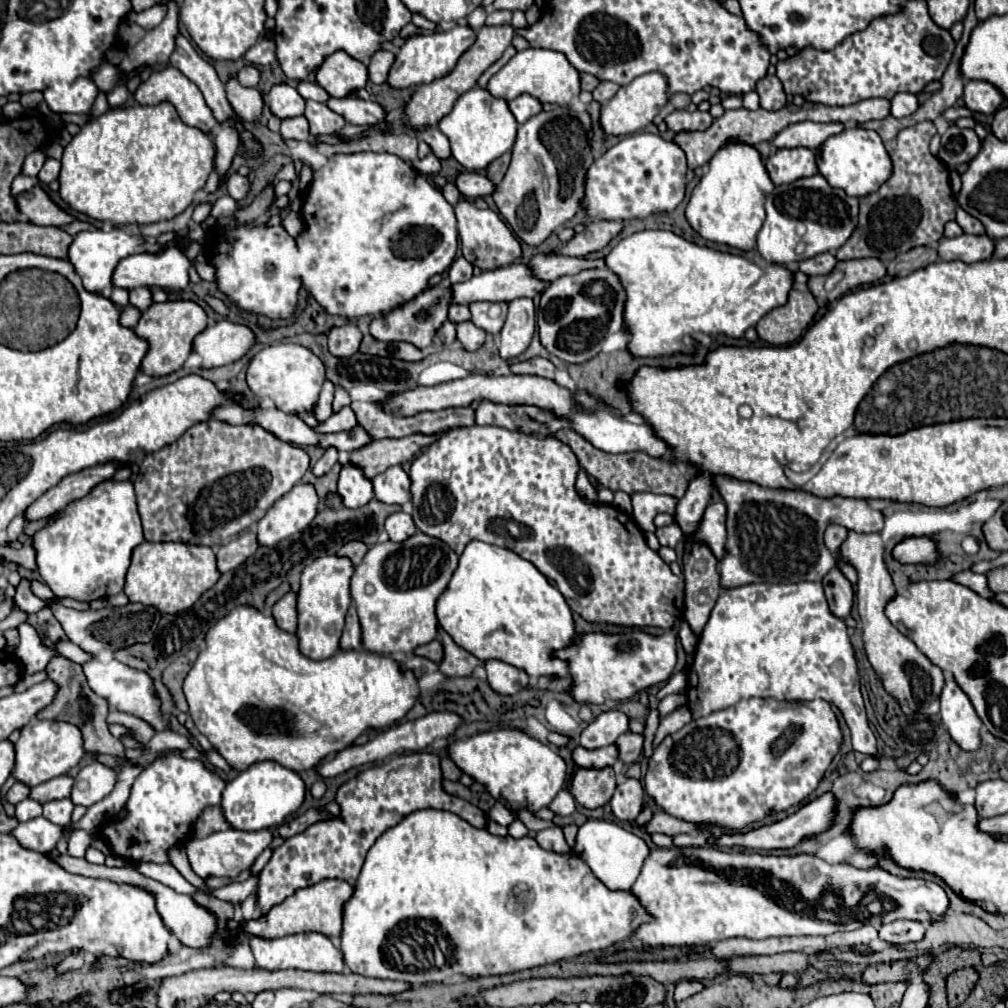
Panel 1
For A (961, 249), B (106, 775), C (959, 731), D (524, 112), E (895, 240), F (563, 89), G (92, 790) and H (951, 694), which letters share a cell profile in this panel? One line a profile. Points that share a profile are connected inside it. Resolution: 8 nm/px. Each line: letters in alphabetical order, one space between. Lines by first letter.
A
B G
C H
D
E
F

